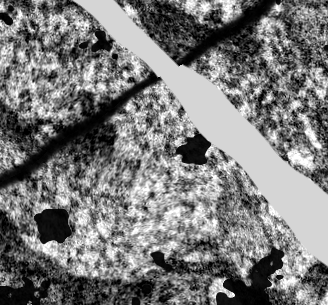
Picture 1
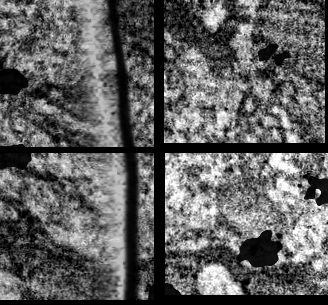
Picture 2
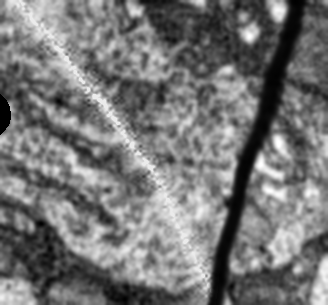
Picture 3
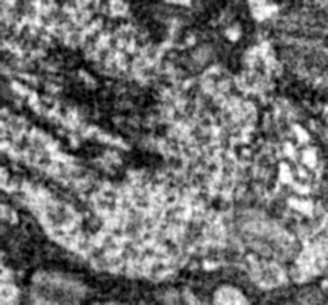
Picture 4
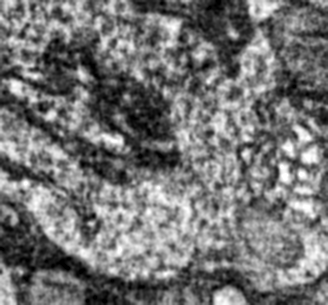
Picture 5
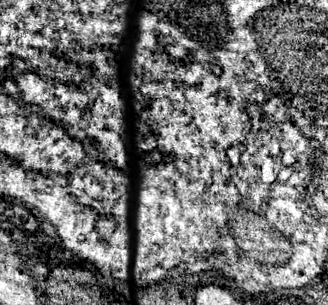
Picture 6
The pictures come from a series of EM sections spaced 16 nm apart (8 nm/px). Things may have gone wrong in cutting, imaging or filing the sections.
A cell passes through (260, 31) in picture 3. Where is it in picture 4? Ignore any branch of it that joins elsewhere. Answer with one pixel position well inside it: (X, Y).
(234, 34)

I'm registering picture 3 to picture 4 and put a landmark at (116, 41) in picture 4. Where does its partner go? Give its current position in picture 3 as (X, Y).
(132, 41)

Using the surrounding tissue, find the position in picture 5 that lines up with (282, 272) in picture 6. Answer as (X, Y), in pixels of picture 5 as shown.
(290, 272)

